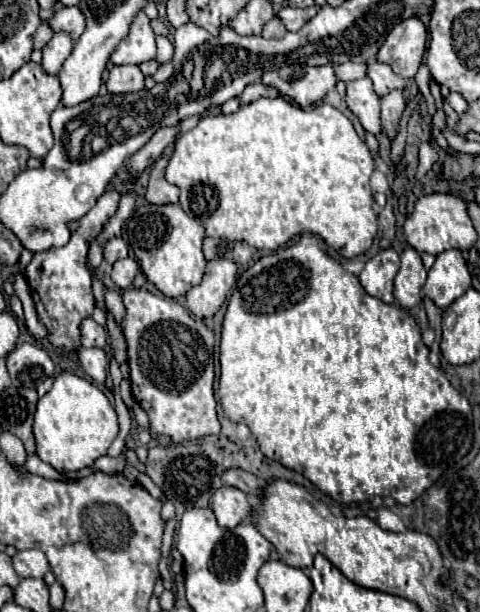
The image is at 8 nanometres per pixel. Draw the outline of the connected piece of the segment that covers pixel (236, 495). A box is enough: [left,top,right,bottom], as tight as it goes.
[210,485,252,529]

